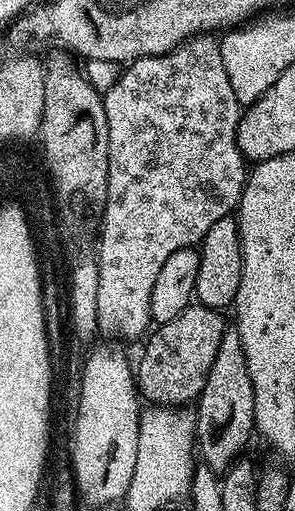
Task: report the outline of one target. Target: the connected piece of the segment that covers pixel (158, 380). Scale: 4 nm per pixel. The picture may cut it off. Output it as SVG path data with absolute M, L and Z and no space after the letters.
M194 302L183 312L176 314L176 318L157 325L149 333L150 341L143 346L142 357L139 358L138 364L136 360L136 387L143 401L150 400L146 402L154 406L186 406L189 400L190 403L197 401L198 395L202 393L204 382L208 378L208 370L214 351L218 348L218 340L224 331L222 316L221 311L205 308L204 305Z

